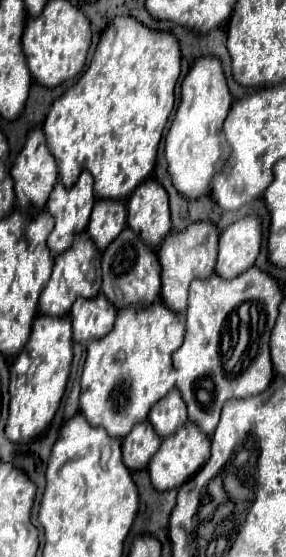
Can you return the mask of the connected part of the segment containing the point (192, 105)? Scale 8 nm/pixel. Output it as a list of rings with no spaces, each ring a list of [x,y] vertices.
[[[214,56],[198,58],[180,86],[180,104],[166,136],[168,170],[172,184],[176,186],[176,190],[180,190],[180,194],[188,194],[188,198],[208,194],[208,182],[220,168],[228,150],[228,144],[222,136],[222,124],[230,110],[230,104],[232,96],[226,86],[222,62]]]

